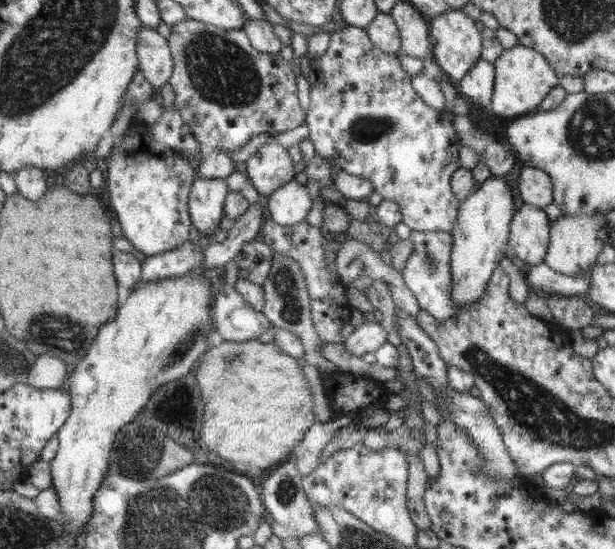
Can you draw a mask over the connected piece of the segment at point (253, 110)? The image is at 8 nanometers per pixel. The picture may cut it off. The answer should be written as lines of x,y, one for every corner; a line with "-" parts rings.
188,19
172,26
167,40
173,55
172,75
167,83
172,86
175,103
189,132
205,150
222,148
233,152
244,147
253,135
279,134
304,125
306,114
298,101
292,63
284,60
280,53
264,53
254,49
243,29
225,30

